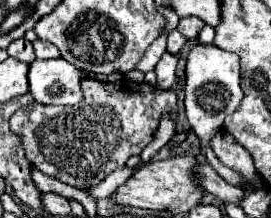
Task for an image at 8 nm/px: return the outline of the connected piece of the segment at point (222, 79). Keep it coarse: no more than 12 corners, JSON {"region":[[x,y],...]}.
{"region":[[198,43],[186,65],[184,105],[202,155],[216,163],[212,137],[244,97],[240,61]]}

